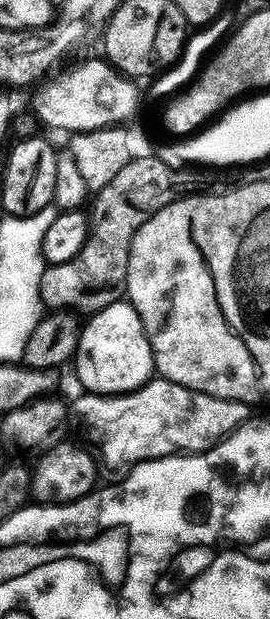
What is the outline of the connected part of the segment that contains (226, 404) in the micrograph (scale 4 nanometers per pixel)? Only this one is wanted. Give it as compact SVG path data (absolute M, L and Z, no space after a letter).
M160 376L146 382L140 390L128 394L110 396L96 392L81 393L85 394L79 395L73 406L71 402L71 414L77 417L81 425L81 434L86 438L84 441L91 447L102 467L110 466L113 470L121 471L136 466L138 462L149 462L152 458L170 458L172 454L200 454L203 450L210 450L234 430L238 430L251 414L250 407L239 400L194 394L186 386L168 382Z

